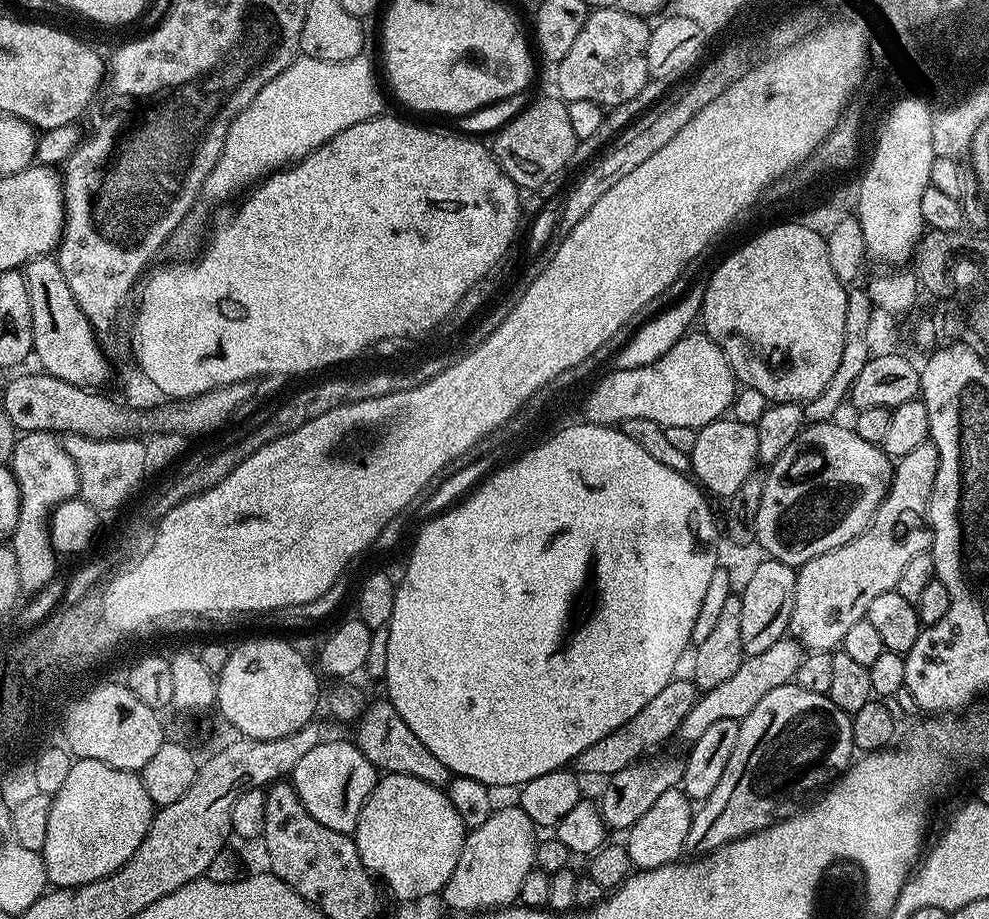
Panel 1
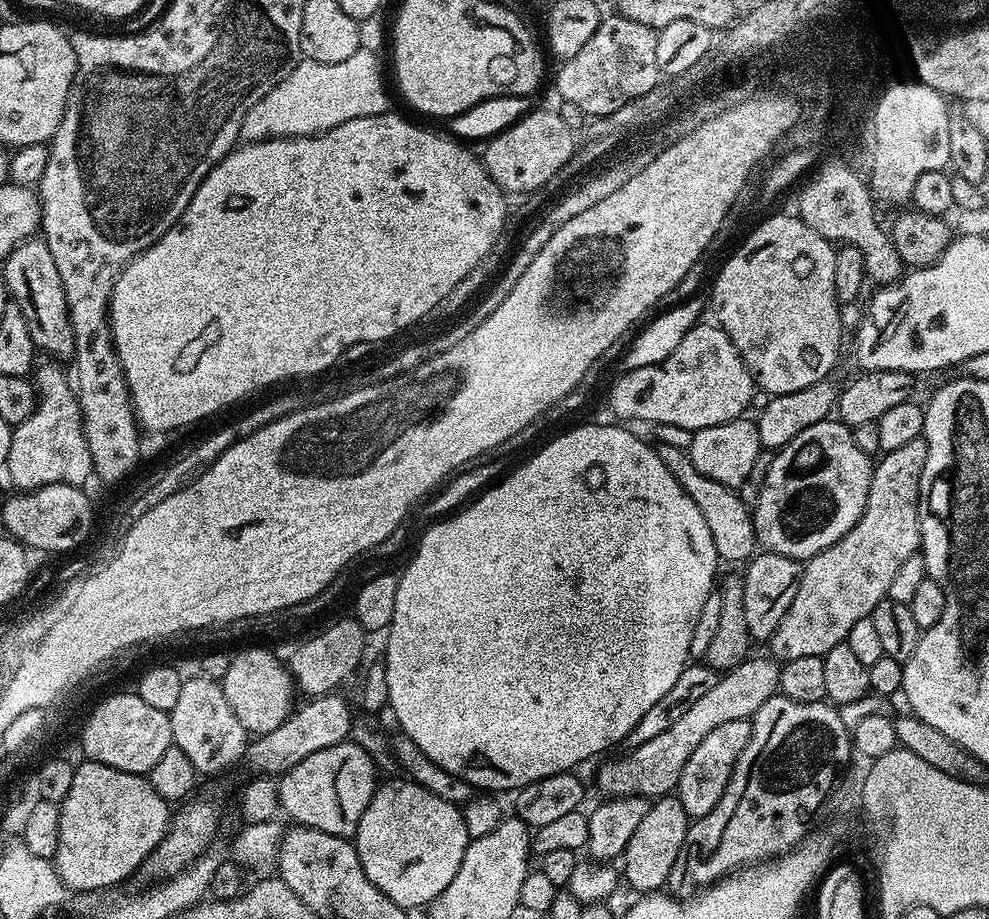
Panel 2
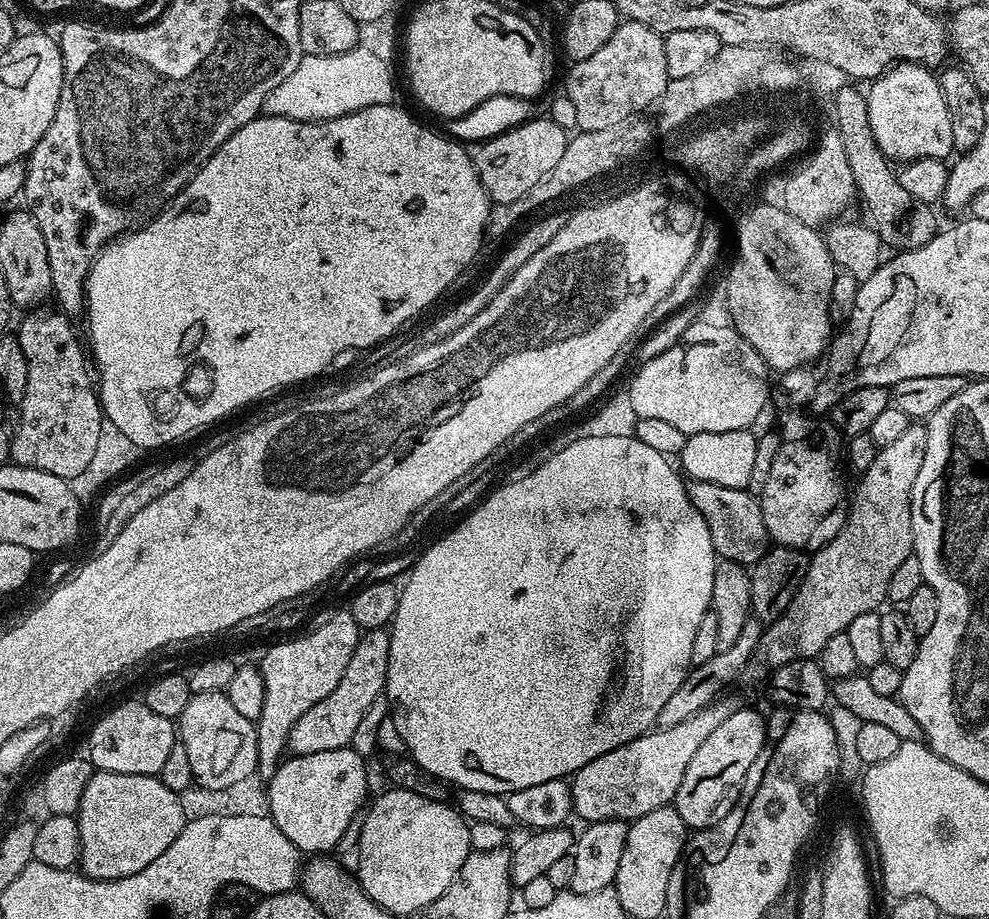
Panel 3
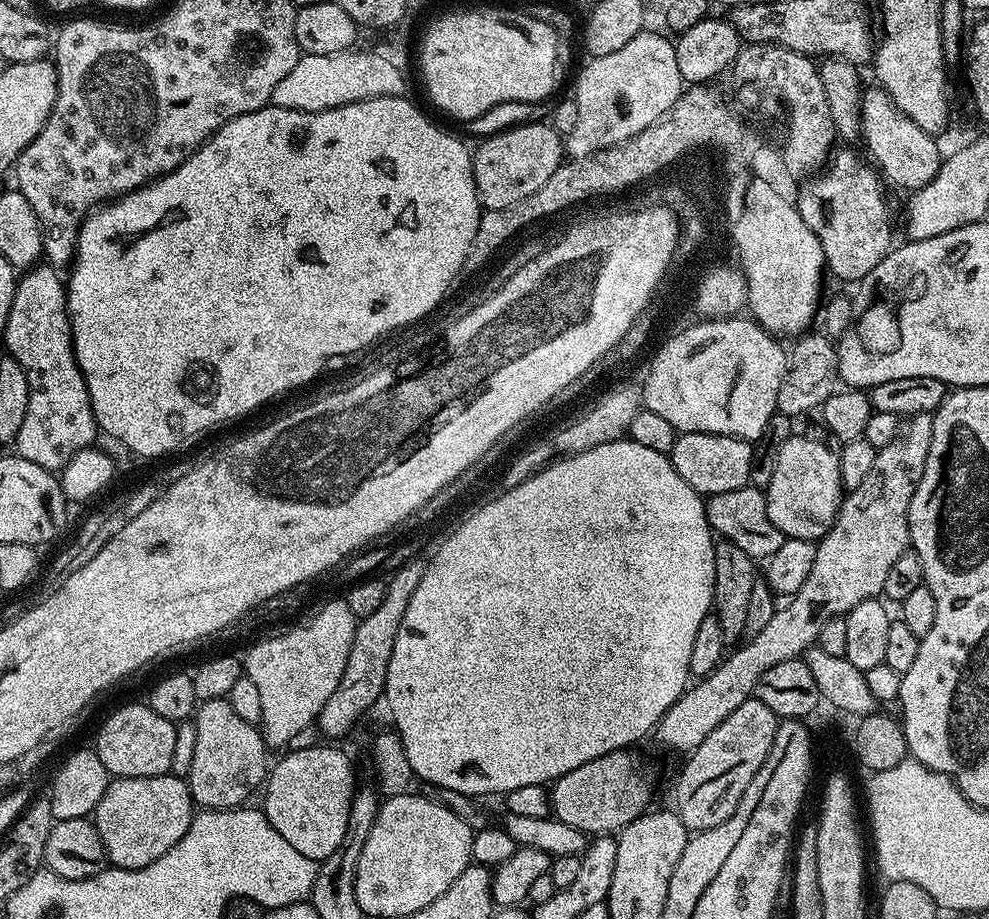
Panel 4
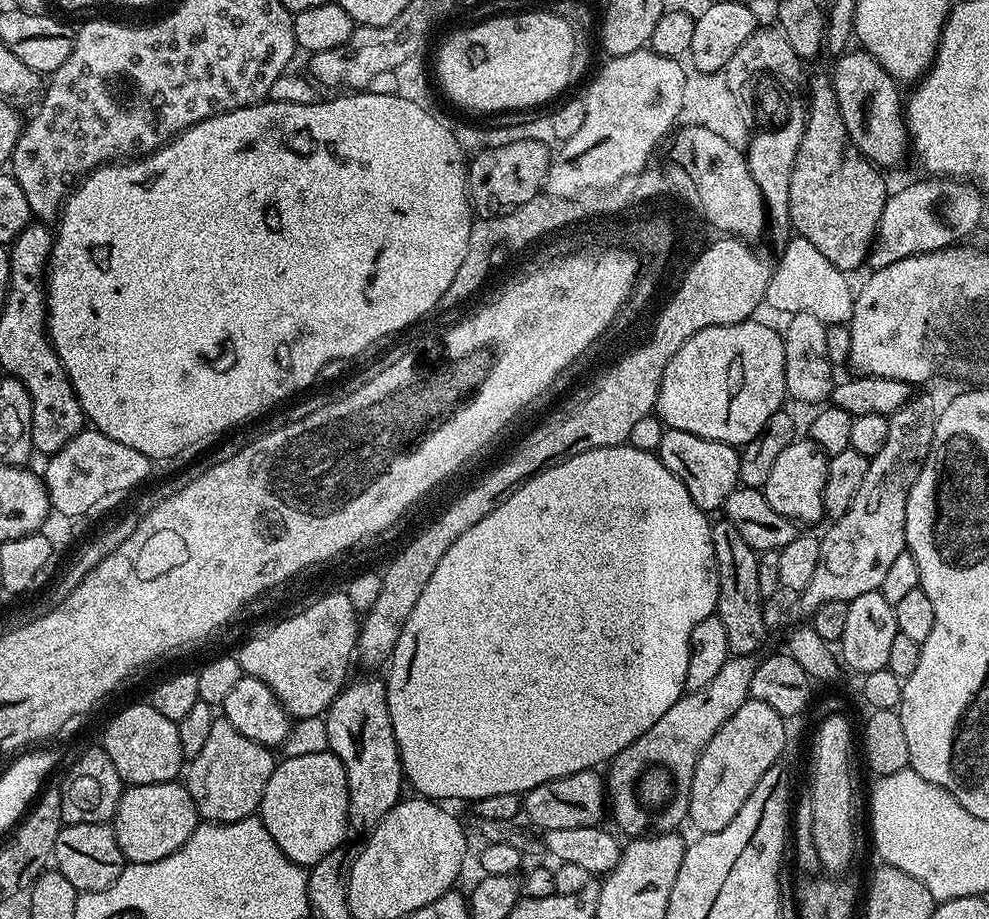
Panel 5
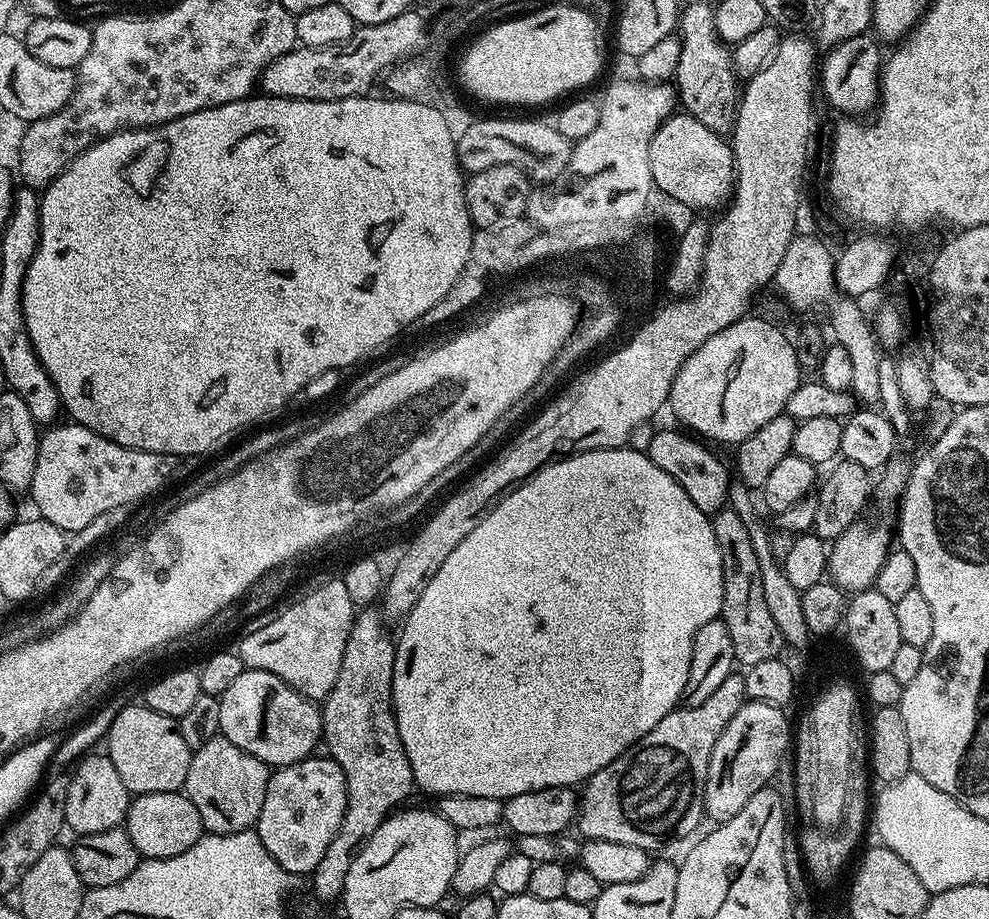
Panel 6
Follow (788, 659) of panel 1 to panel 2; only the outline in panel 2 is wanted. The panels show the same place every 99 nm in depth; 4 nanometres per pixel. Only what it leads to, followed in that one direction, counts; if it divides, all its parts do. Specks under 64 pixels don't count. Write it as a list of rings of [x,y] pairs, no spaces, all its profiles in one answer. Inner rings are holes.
[[[767,655],[756,656],[744,660],[738,666],[734,666],[729,672],[723,673],[717,679],[716,685],[682,718],[668,727],[665,732],[650,738],[650,742],[642,742],[642,746],[629,748],[617,760],[604,764],[600,773],[596,776],[596,784],[608,798],[617,796],[647,796],[659,798],[669,795],[675,789],[682,774],[682,766],[698,750],[698,742],[711,734],[722,722],[738,722],[739,720],[751,720],[752,715],[761,708],[771,696],[777,695],[780,686],[780,664]]]

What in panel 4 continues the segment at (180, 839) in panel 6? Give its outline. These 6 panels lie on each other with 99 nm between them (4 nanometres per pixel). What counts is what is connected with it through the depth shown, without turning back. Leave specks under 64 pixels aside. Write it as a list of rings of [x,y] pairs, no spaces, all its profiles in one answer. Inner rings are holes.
[[[171,774],[167,776],[147,776],[146,778],[130,778],[129,776],[117,776],[109,779],[106,794],[102,794],[102,802],[98,802],[94,813],[94,823],[98,834],[102,838],[104,855],[107,863],[113,868],[145,868],[150,866],[170,846],[174,846],[190,830],[190,822],[194,815],[194,801],[192,792],[188,788],[187,779]]]

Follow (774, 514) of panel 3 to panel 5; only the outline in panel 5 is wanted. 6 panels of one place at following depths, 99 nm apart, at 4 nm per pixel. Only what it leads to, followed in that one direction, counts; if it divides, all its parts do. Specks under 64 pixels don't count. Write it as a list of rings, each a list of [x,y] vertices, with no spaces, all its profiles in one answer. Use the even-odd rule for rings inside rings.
[[[812,439],[793,440],[790,446],[786,446],[786,450],[782,450],[782,454],[778,454],[774,467],[770,469],[770,478],[766,478],[762,489],[766,502],[770,502],[770,507],[778,510],[778,514],[801,525],[814,523],[819,516],[825,515],[824,491],[827,469],[828,457]]]

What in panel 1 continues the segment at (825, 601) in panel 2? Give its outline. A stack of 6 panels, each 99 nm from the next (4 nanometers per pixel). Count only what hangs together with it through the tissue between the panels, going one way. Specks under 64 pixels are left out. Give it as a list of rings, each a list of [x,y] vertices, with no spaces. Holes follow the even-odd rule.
[[[929,439],[926,442],[922,442],[922,446],[917,446],[911,454],[899,457],[895,461],[892,469],[892,481],[888,483],[888,493],[884,495],[884,501],[880,503],[878,510],[874,514],[874,518],[868,523],[866,530],[862,530],[862,534],[855,536],[849,544],[838,546],[834,550],[830,550],[810,562],[799,565],[796,573],[796,589],[794,590],[794,610],[790,614],[790,622],[788,623],[788,632],[791,639],[797,640],[808,652],[832,652],[839,649],[843,645],[847,632],[854,626],[854,622],[867,617],[870,606],[874,603],[874,598],[879,598],[880,595],[895,589],[898,578],[902,574],[902,569],[914,559],[914,554],[922,554],[931,549],[932,529],[928,526],[928,503],[930,502],[930,490],[934,490],[934,474],[938,474],[938,446],[934,446],[931,439]]]

